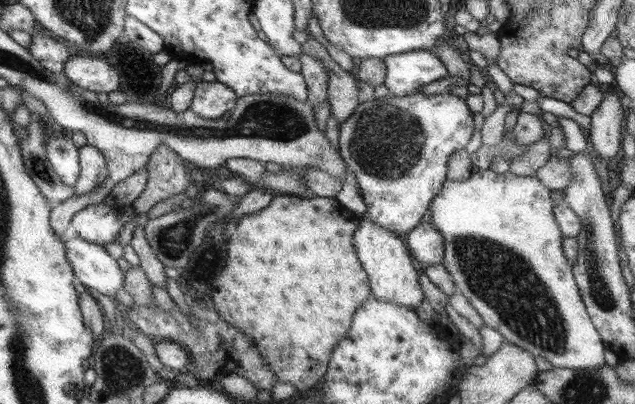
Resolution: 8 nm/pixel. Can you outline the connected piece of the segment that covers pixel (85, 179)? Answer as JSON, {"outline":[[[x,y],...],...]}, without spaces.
{"outline":[[[87,144],[78,148],[80,174],[74,185],[74,195],[83,196],[100,185],[108,178],[108,167],[104,155],[94,145]]]}

